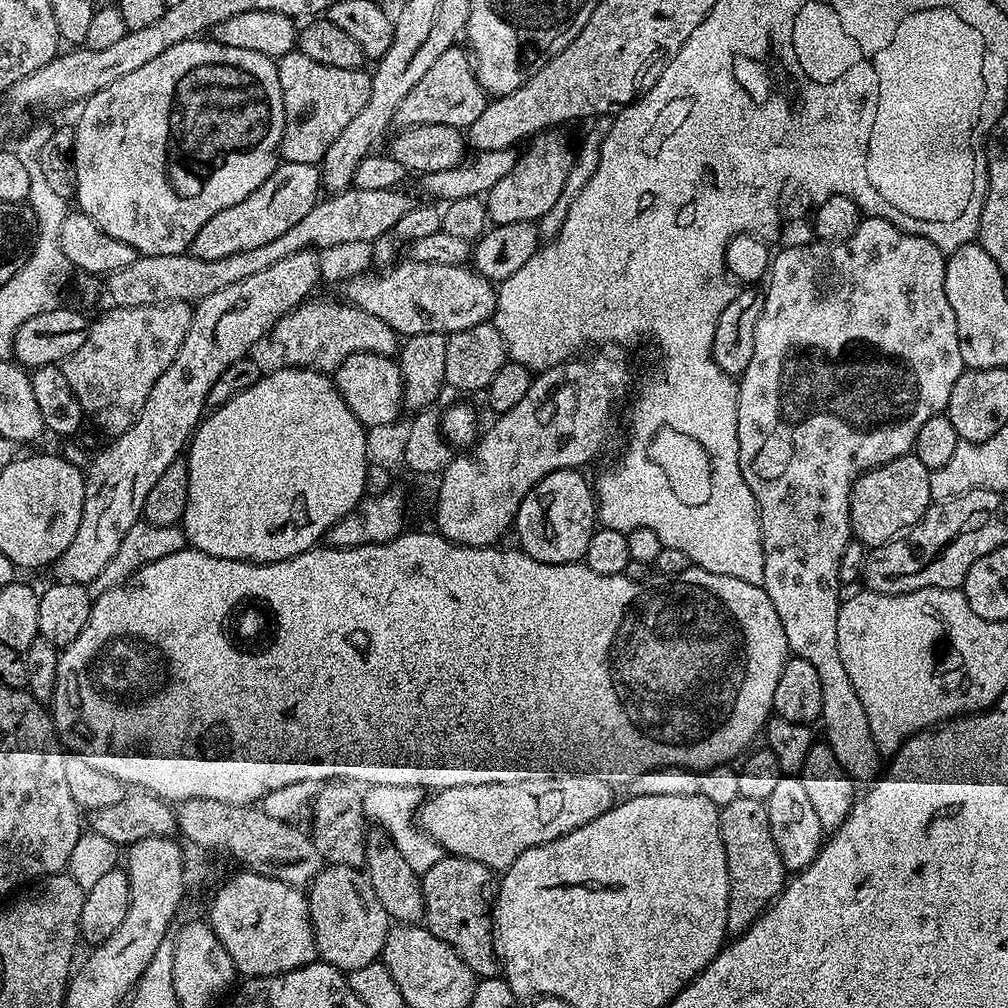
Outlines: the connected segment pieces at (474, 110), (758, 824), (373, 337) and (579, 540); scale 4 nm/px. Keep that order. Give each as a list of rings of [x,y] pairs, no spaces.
[[[453,46],[446,50],[446,54],[441,54],[434,66],[430,66],[426,75],[414,85],[414,90],[402,98],[395,119],[401,129],[413,128],[415,124],[455,124],[464,130],[474,122],[474,118],[478,118],[478,114],[482,114],[490,100],[476,77],[473,57],[461,48]]]
[[[741,796],[734,798],[734,802],[720,808],[720,829],[722,830],[722,846],[726,850],[728,885],[730,886],[726,922],[729,933],[739,934],[745,932],[780,895],[786,883],[786,869],[778,854],[778,846],[774,846],[774,834],[770,834],[770,814],[765,801]]]
[[[309,298],[299,304],[293,312],[287,312],[275,328],[271,339],[276,339],[280,347],[280,356],[285,365],[293,368],[315,368],[317,372],[331,373],[350,354],[373,352],[383,356],[395,357],[402,343],[401,337],[382,318],[374,318],[374,314],[366,314],[358,306],[337,300],[316,300]]]
[[[563,468],[554,474],[546,474],[546,478],[532,487],[526,498],[522,498],[522,506],[514,521],[514,533],[520,539],[519,547],[530,558],[543,564],[574,564],[587,557],[590,538],[598,527],[598,521],[594,488],[582,473],[574,468]]]

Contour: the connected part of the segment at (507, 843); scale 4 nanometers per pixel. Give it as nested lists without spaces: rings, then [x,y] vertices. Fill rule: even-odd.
[[[569,771],[567,774],[536,774],[533,776],[536,776],[533,780],[525,778],[518,782],[494,782],[493,784],[483,784],[482,786],[450,786],[449,788],[433,791],[429,795],[432,797],[429,800],[427,797],[421,803],[418,813],[420,828],[427,836],[434,838],[434,842],[438,842],[447,855],[474,858],[474,862],[482,862],[482,866],[493,870],[503,870],[509,868],[522,854],[526,854],[526,850],[530,850],[534,846],[542,846],[546,842],[554,842],[582,826],[586,826],[586,822],[594,822],[594,818],[598,818],[598,814],[606,814],[606,810],[610,810],[613,806],[614,797],[612,797],[612,788],[608,785],[611,783],[605,777],[596,775],[595,772]]]

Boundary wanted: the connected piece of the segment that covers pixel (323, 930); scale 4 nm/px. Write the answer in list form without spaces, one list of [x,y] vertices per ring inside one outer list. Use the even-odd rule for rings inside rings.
[[[329,864],[308,885],[306,899],[316,939],[316,955],[323,963],[334,966],[347,974],[354,970],[362,970],[362,966],[370,966],[381,959],[390,921],[386,910],[382,910],[382,902],[378,902],[378,894],[374,894],[374,886],[370,886],[367,871]]]

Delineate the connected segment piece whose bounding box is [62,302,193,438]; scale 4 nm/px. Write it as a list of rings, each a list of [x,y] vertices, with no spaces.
[[[166,302],[129,308],[112,306],[109,309],[105,316],[91,321],[86,342],[82,342],[82,346],[78,346],[78,350],[74,350],[74,354],[68,356],[62,367],[66,374],[66,382],[70,382],[70,390],[74,390],[85,417],[90,418],[91,423],[93,420],[108,438],[115,438],[121,436],[136,421],[136,415],[146,406],[150,390],[154,390],[154,382],[158,382],[166,366],[174,362],[186,338],[186,330],[190,330],[193,305]]]

